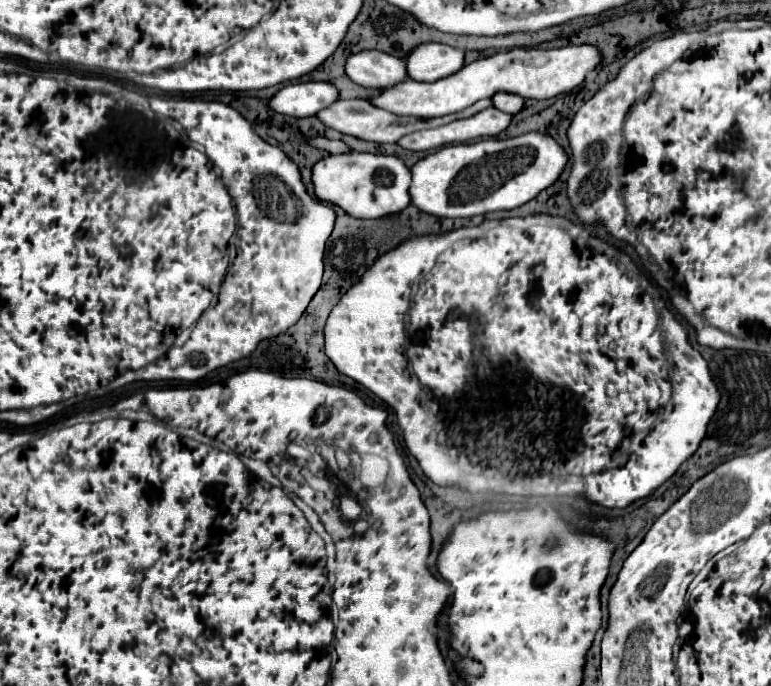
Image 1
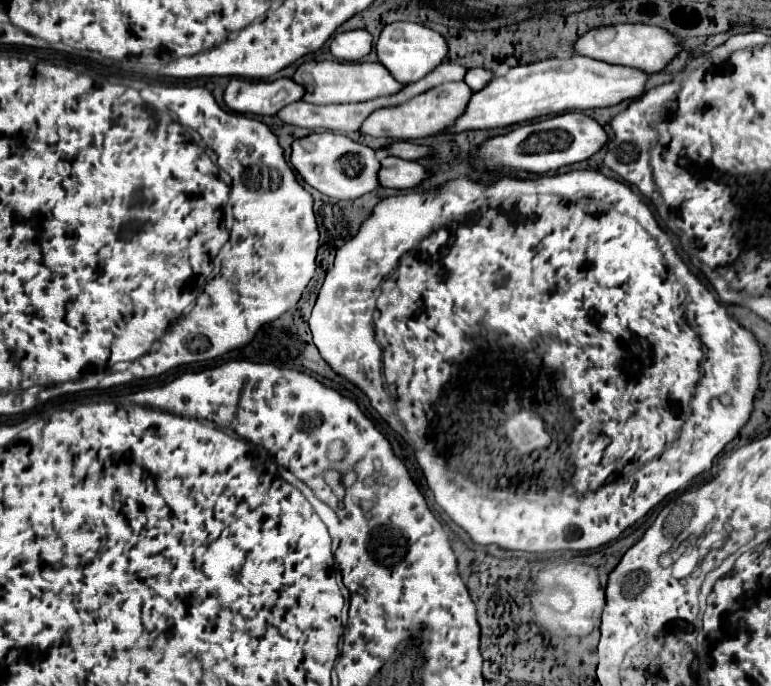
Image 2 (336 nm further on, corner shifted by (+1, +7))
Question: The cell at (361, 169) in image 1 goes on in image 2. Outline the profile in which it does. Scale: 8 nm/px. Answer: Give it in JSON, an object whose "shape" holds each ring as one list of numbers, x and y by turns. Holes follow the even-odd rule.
{"shape":[[321,132,295,140,289,160,309,186,335,200,357,200,379,188,377,174,381,170,381,162,375,158,375,150,343,134]]}

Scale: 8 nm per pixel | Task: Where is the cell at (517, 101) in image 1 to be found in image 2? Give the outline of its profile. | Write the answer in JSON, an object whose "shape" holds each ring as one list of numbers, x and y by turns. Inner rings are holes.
{"shape":[[473,68,467,72,465,76,465,84,469,84,469,88,473,88,473,92,479,92,481,88,485,88,489,82,493,80,493,72,485,70,485,68]]}

